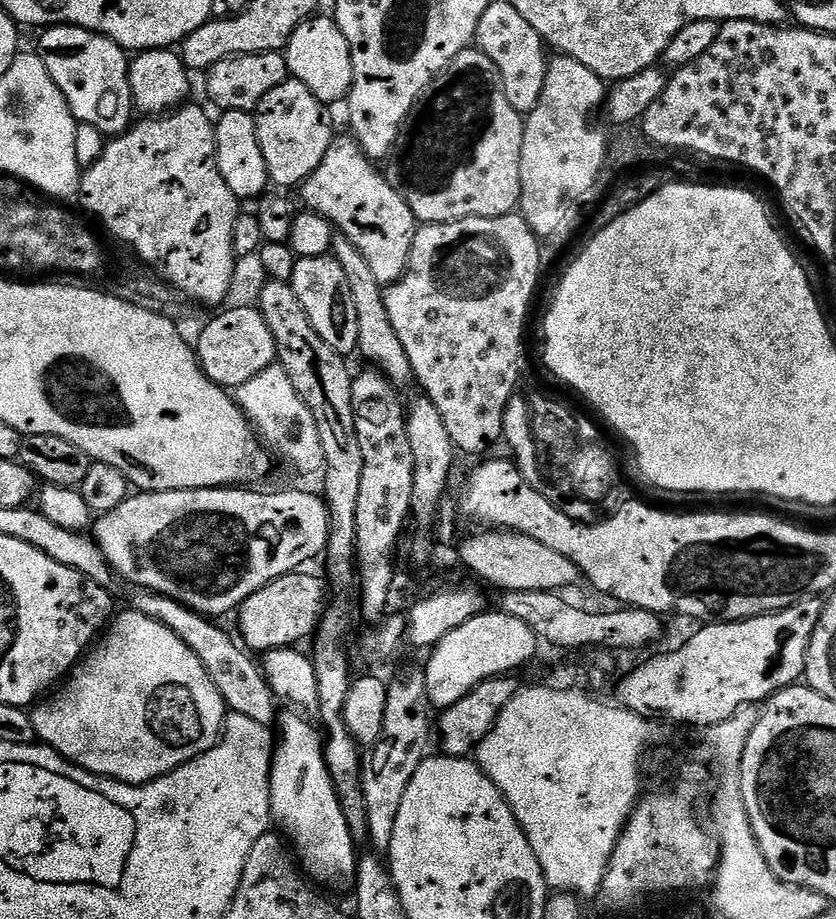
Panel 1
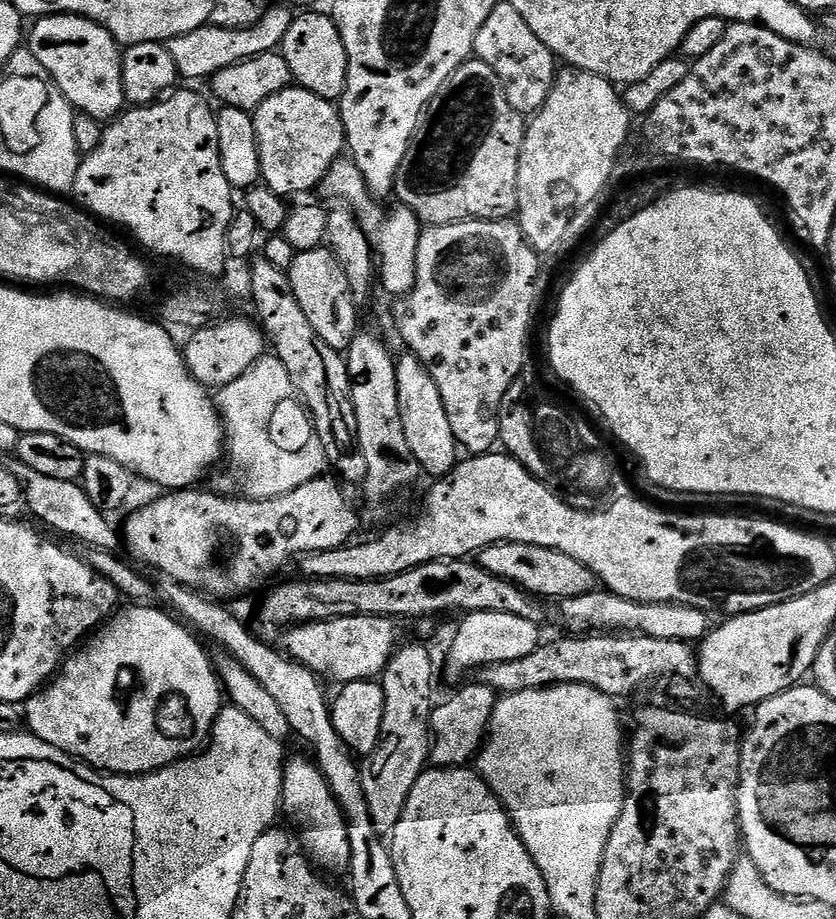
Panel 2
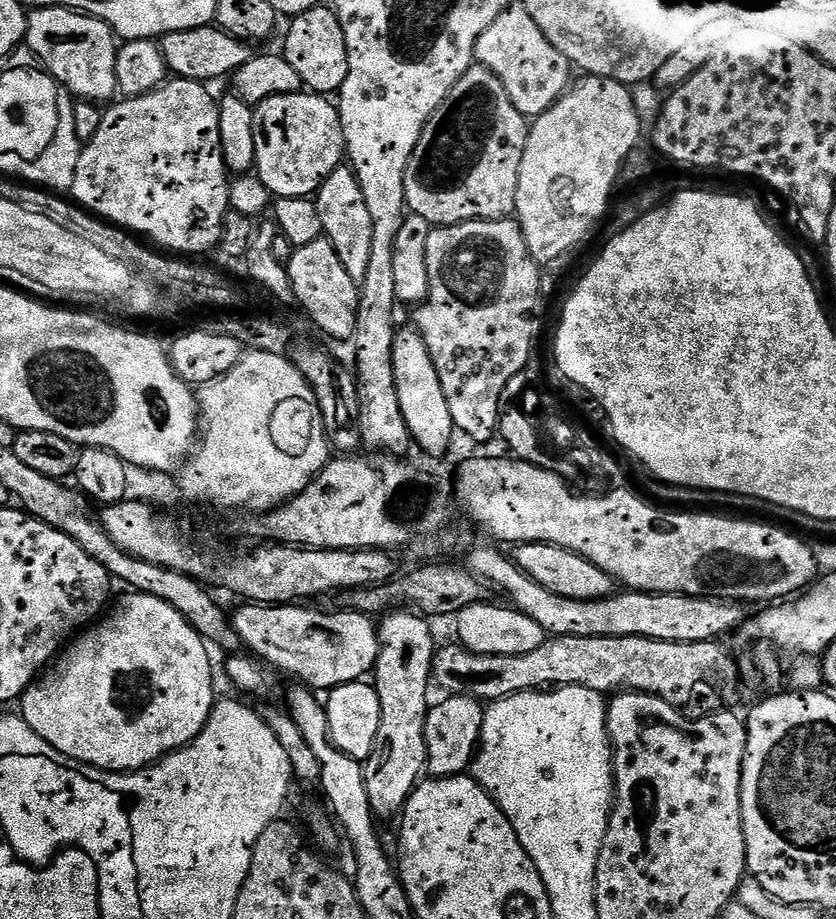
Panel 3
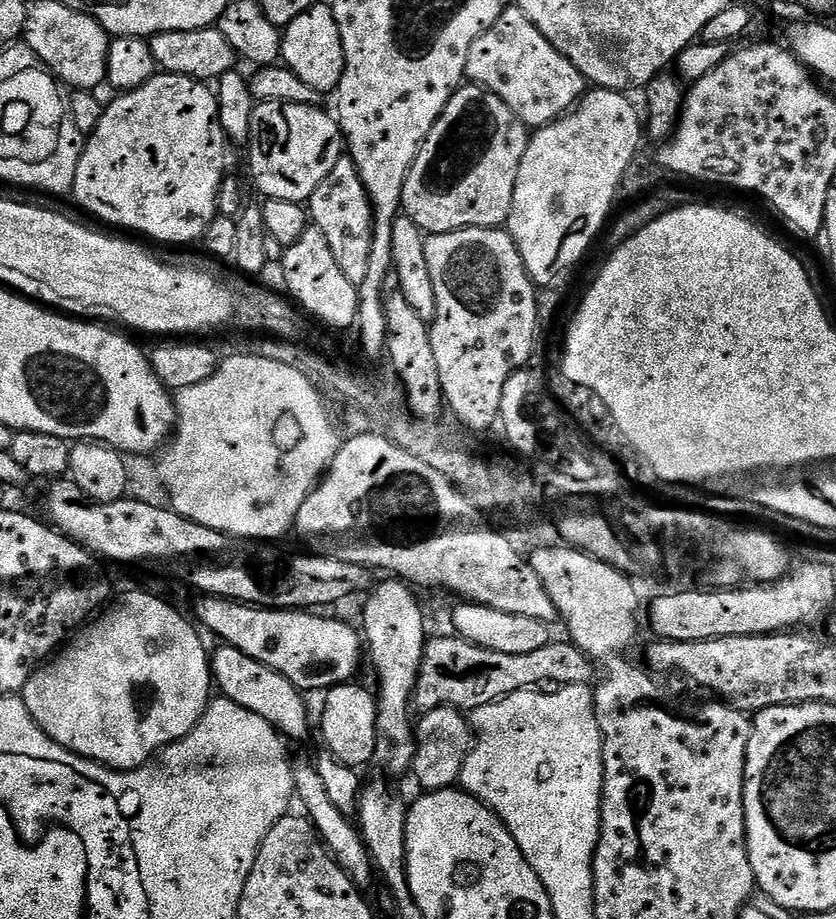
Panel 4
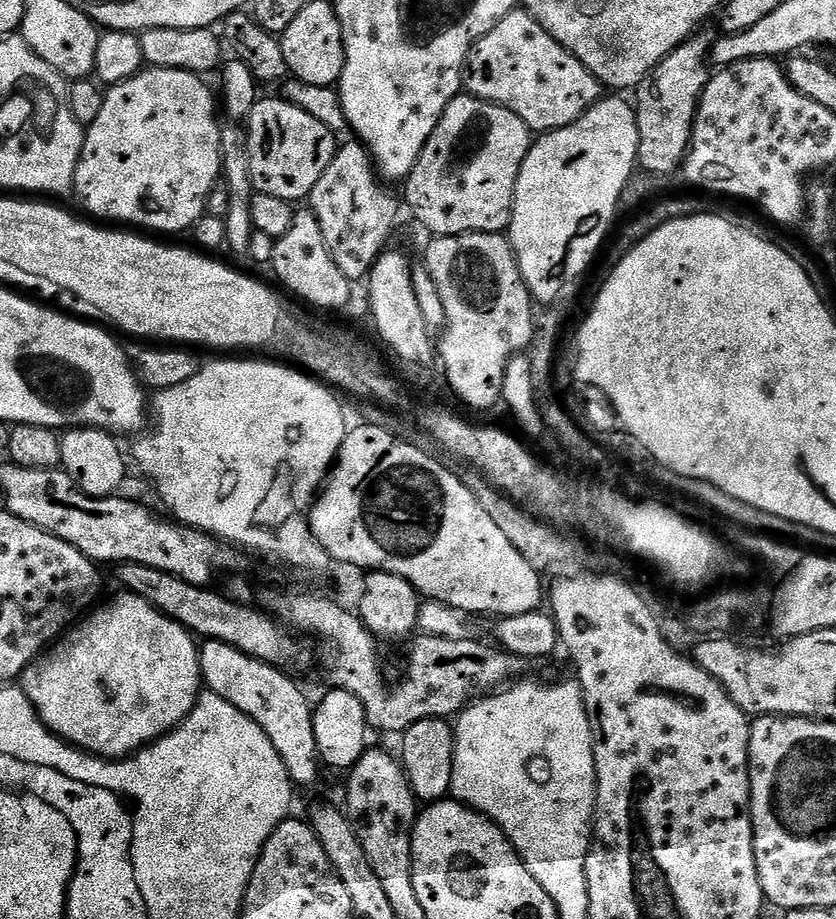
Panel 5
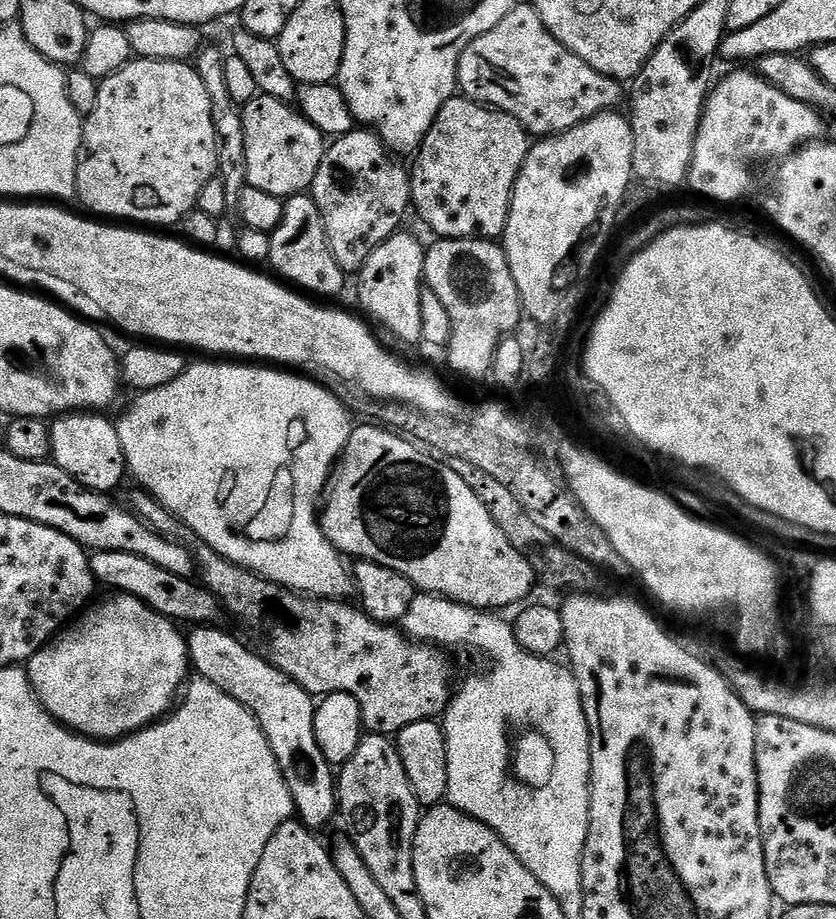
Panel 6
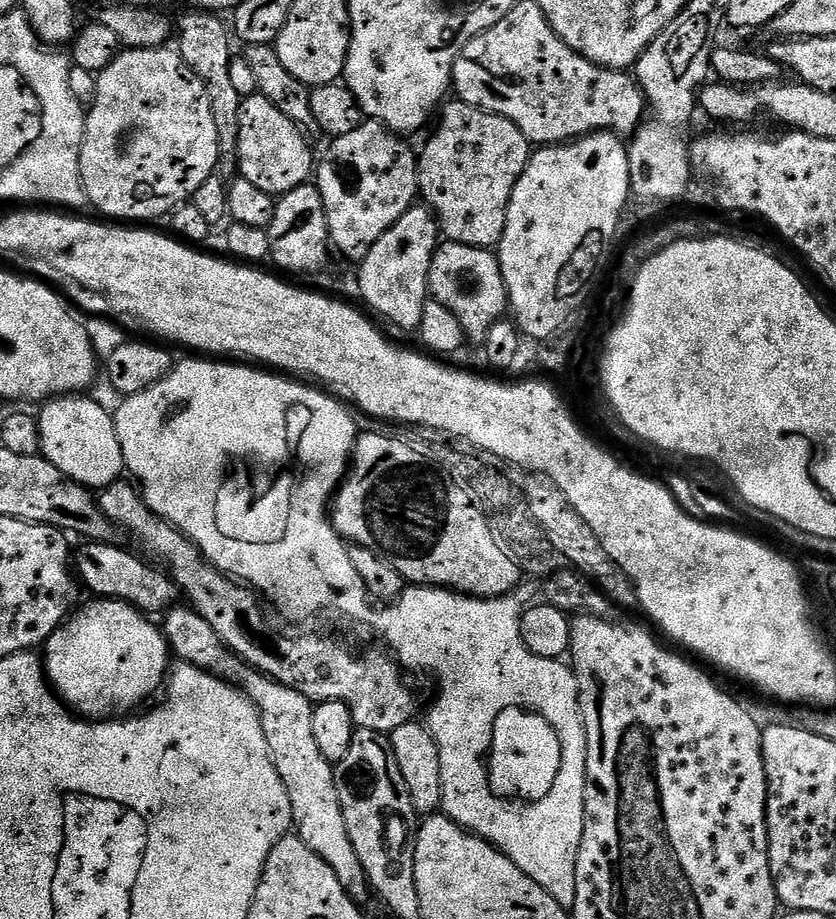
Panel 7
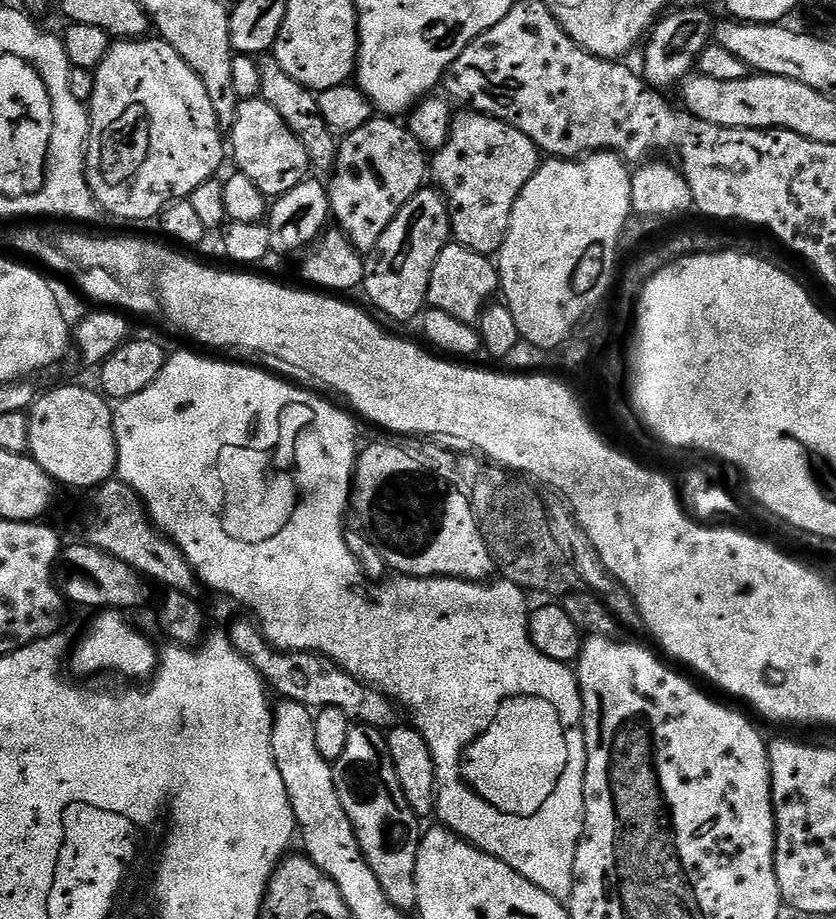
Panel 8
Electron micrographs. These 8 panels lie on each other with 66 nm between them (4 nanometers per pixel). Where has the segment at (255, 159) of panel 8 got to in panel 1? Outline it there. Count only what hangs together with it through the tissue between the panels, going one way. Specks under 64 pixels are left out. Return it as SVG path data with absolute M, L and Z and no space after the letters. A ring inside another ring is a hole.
M289 79L282 86L278 86L274 90L270 90L270 94L266 94L266 98L262 98L262 102L256 107L256 129L258 130L258 142L262 146L262 158L266 158L266 170L268 171L269 181L273 185L276 184L277 189L288 190L284 188L292 188L303 185L316 170L320 163L326 158L326 154L332 146L334 133L332 133L332 124L328 121L325 105L318 102L318 98L314 98L314 94L310 94L310 90L306 90L306 86L302 86L302 82Z

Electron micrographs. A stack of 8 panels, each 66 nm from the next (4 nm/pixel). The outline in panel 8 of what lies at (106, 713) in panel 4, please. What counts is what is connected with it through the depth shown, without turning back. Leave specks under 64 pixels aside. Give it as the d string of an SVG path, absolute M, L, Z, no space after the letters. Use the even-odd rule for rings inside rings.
M104 610L99 613L100 616L88 628L88 633L80 640L80 645L75 645L74 651L70 656L70 668L77 672L80 676L96 676L99 672L121 672L124 676L129 676L129 681L140 682L140 679L151 677L158 667L158 648L155 648L146 637L140 632L135 632L128 625L128 620L123 611L120 610Z

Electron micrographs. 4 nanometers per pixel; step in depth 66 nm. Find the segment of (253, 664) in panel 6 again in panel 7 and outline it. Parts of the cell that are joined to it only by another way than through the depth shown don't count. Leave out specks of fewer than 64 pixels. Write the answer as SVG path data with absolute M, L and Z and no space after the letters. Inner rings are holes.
M170 608L163 620L162 631L168 637L177 661L192 664L219 680L233 684L260 711L260 721L264 723L266 742L278 770L278 778L282 778L282 786L286 786L286 794L290 794L295 835L300 836L302 842L306 842L306 846L310 846L310 850L314 850L314 854L318 854L318 858L322 858L330 870L334 870L334 874L338 874L338 882L342 882L353 900L363 901L363 896L370 892L368 879L364 876L362 862L358 862L358 854L354 854L354 846L346 830L346 818L342 814L342 802L336 789L334 765L322 758L322 750L318 750L314 742L312 701L302 698L298 690L282 686L278 681L261 674L257 668L250 667L246 661L238 659L222 642L222 638L214 634L214 626L210 626L210 622L206 622L206 618L202 618L195 608Z

